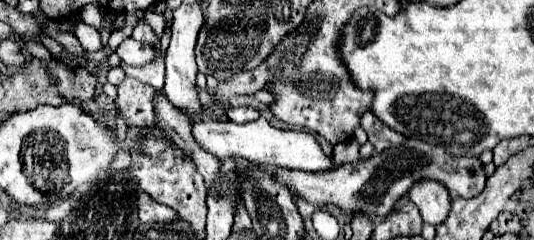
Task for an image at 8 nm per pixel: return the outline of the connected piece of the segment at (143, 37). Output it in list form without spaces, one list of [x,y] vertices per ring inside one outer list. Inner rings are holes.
[[[139,21],[139,25],[133,29],[133,35],[131,35],[133,39],[137,39],[137,41],[141,41],[141,43],[147,43],[147,45],[155,45],[155,41],[157,41],[157,37],[155,37],[155,33],[153,33],[153,29],[149,27],[149,25],[143,25],[143,21]]]

